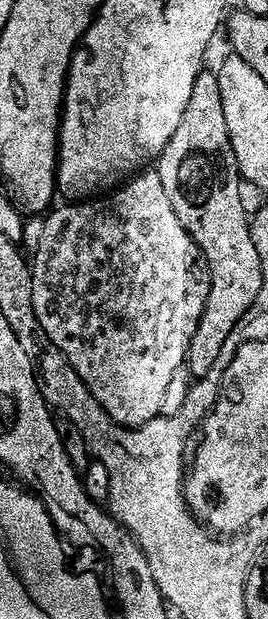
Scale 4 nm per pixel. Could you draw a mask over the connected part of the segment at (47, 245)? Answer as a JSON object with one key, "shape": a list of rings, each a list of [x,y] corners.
{"shape":[[[142,171],[124,187],[118,188],[104,199],[93,199],[88,203],[69,203],[66,206],[66,209],[54,208],[48,214],[49,222],[41,233],[41,249],[45,254],[41,257],[41,274],[36,274],[33,286],[33,306],[37,318],[43,331],[47,331],[51,343],[56,349],[63,351],[71,367],[75,367],[75,371],[89,388],[92,397],[108,411],[111,420],[126,427],[146,425],[161,416],[163,399],[167,395],[167,387],[171,387],[171,379],[175,379],[175,371],[186,368],[189,344],[191,339],[195,339],[195,331],[201,326],[203,311],[207,307],[207,299],[213,286],[213,274],[209,272],[207,259],[195,239],[191,239],[183,223],[179,223],[179,215],[175,215],[175,207],[171,207],[171,199],[167,195],[167,187],[163,187],[160,172]]]}

